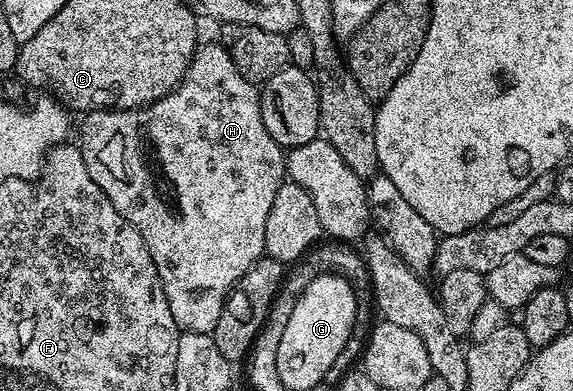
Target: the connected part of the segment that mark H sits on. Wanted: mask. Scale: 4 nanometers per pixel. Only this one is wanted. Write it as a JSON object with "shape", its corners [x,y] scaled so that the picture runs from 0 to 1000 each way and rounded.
{"shape":[[[354,107],[342,120],[340,143],[333,151],[318,210],[274,261],[257,266],[250,276],[178,276],[173,286],[154,286],[143,299],[145,320],[138,327],[134,376],[148,404],[148,435],[155,435],[155,455],[162,455],[169,476],[176,476],[190,517],[197,517],[204,547],[211,547],[211,558],[218,558],[218,568],[225,568],[225,578],[232,578],[232,588],[246,598],[260,639],[260,660],[267,660],[267,680],[274,680],[274,701],[281,711],[295,793],[302,793],[302,824],[309,824],[309,834],[319,849],[373,852],[379,813],[386,813],[386,793],[389,775],[396,770],[396,754],[403,749],[414,719],[461,652],[462,568],[469,558],[476,506],[483,506],[483,486],[490,486],[490,476],[497,468],[501,402],[497,381],[483,363],[476,363],[469,332],[462,332],[462,312],[455,312],[452,238],[454,228],[424,197],[414,169],[407,169],[407,148],[400,148],[387,113]]]}

